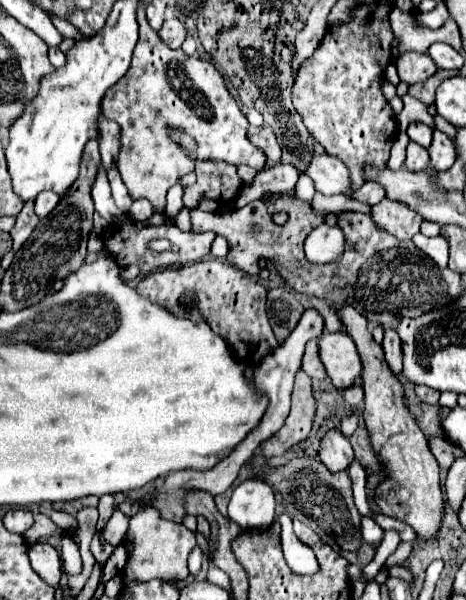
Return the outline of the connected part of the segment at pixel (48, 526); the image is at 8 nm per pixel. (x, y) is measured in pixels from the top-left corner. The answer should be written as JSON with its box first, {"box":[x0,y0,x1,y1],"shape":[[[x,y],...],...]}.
{"box":[24,515,56,545],"shape":[[[36,515],[34,517],[34,525],[24,533],[24,539],[29,545],[33,544],[33,539],[46,539],[54,533],[56,525],[46,517],[46,515]]]}

